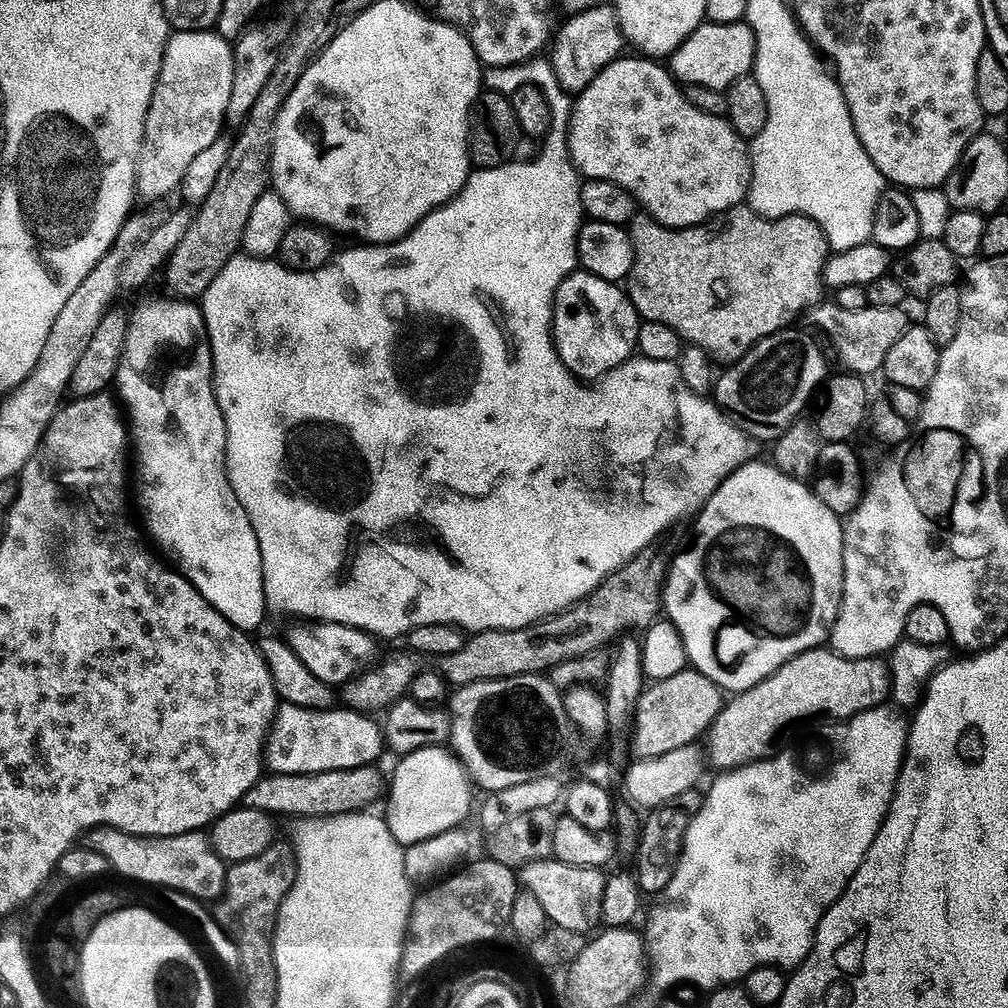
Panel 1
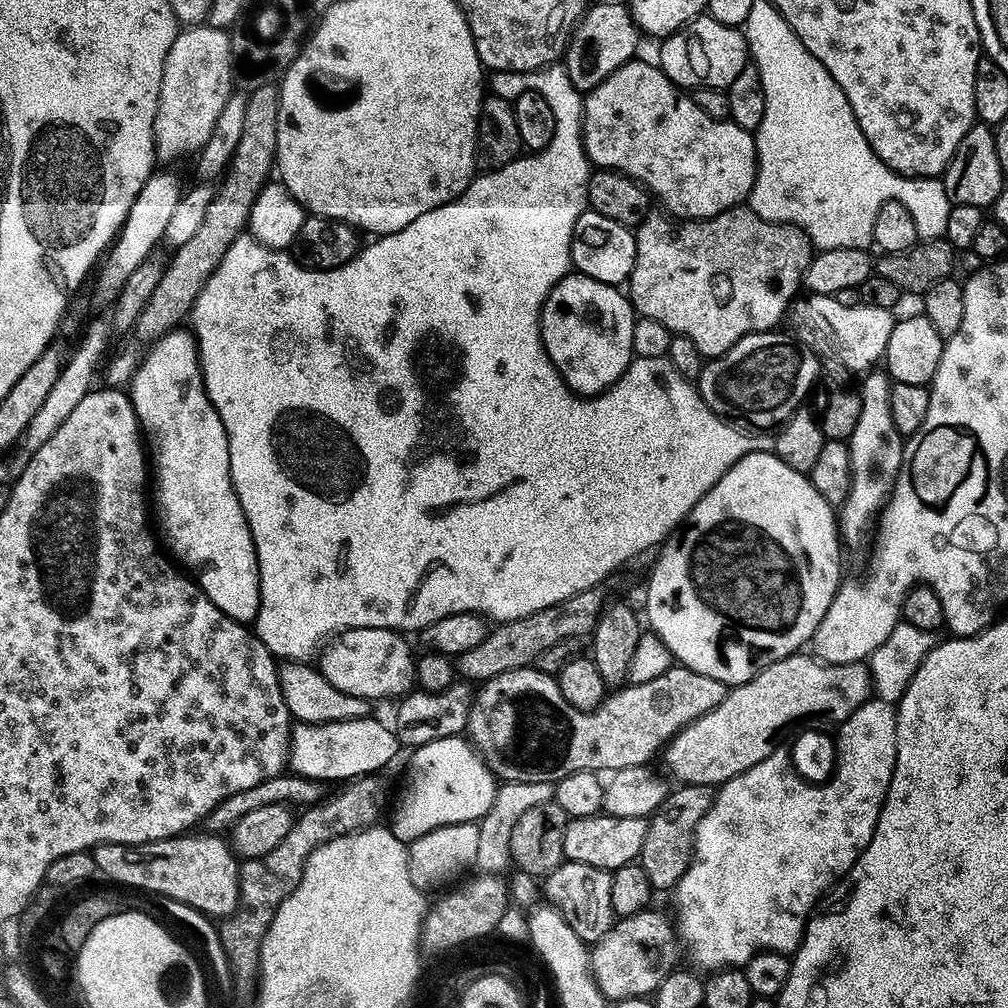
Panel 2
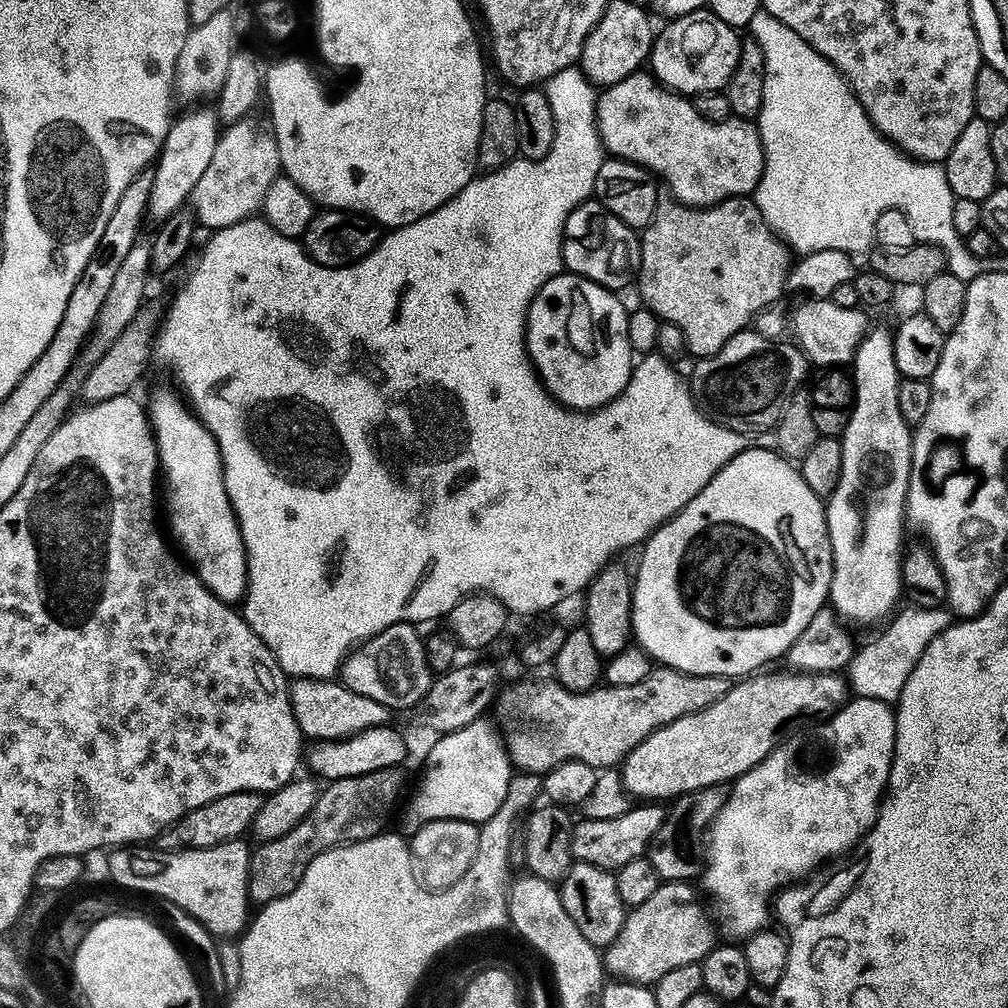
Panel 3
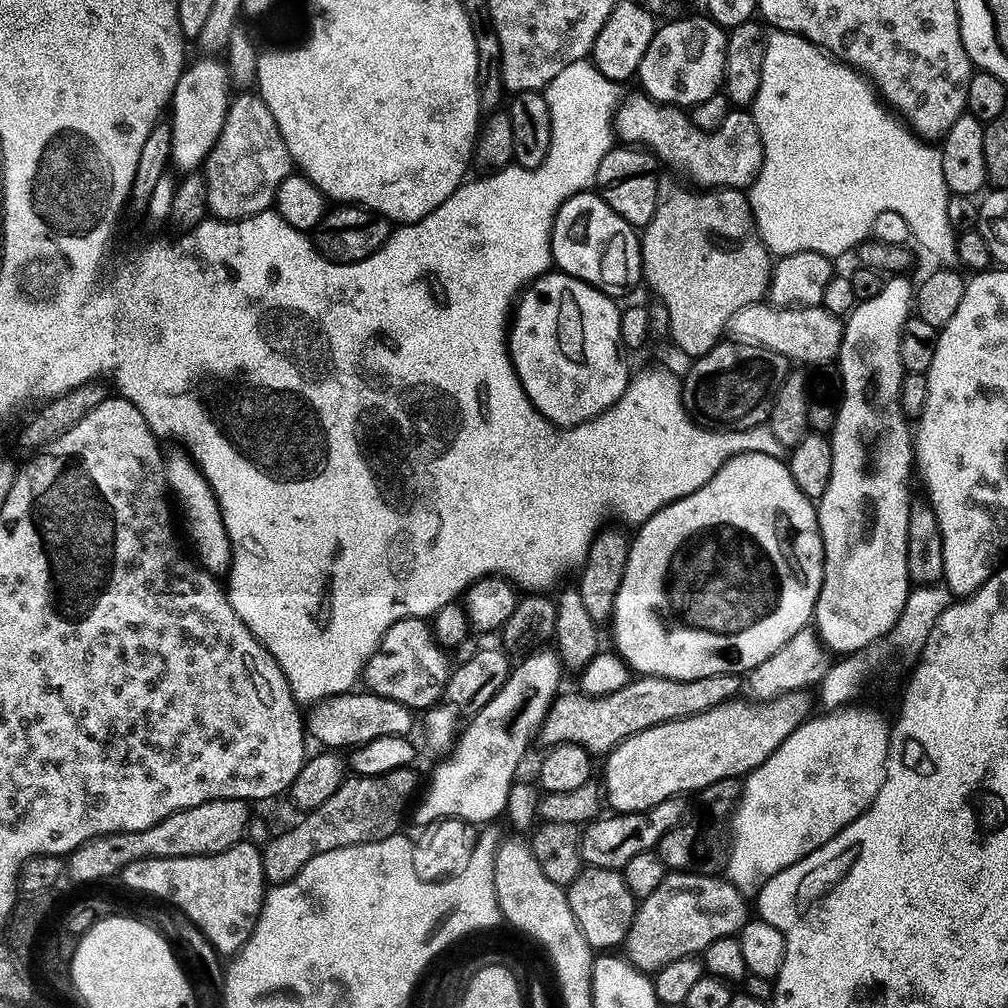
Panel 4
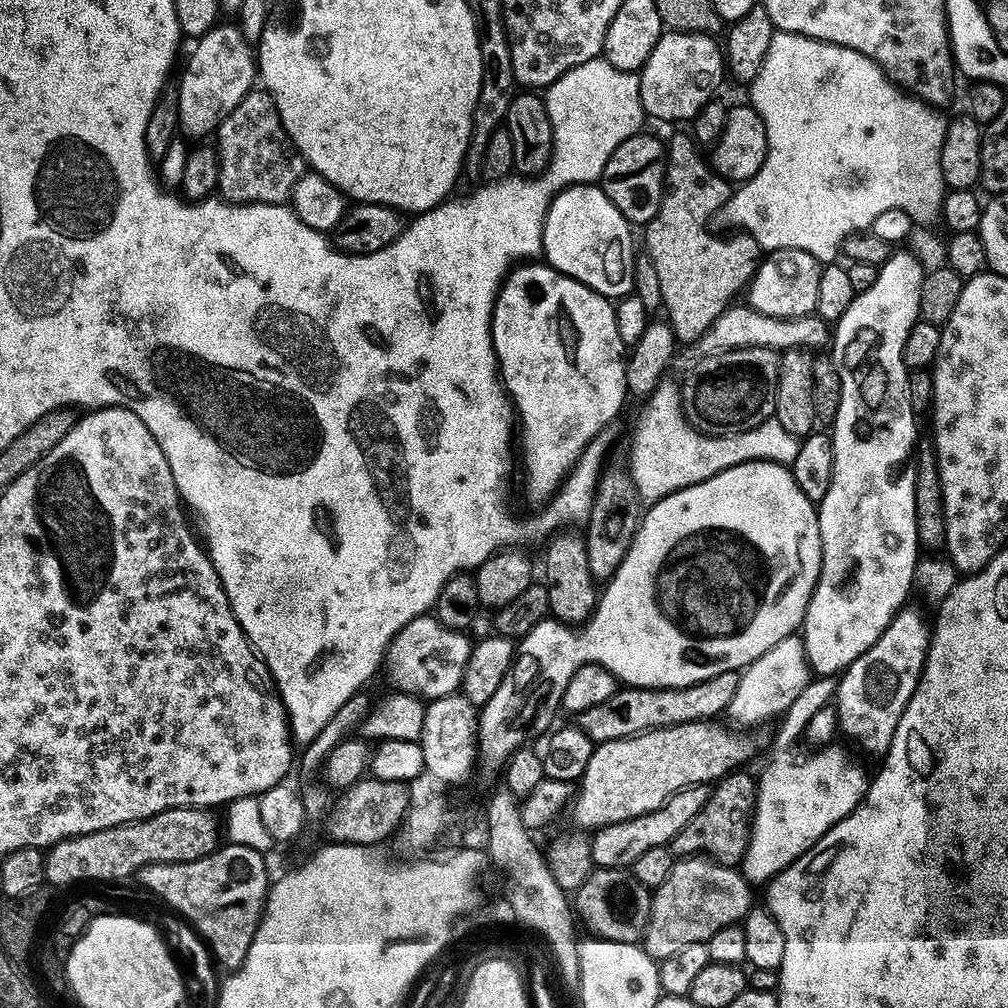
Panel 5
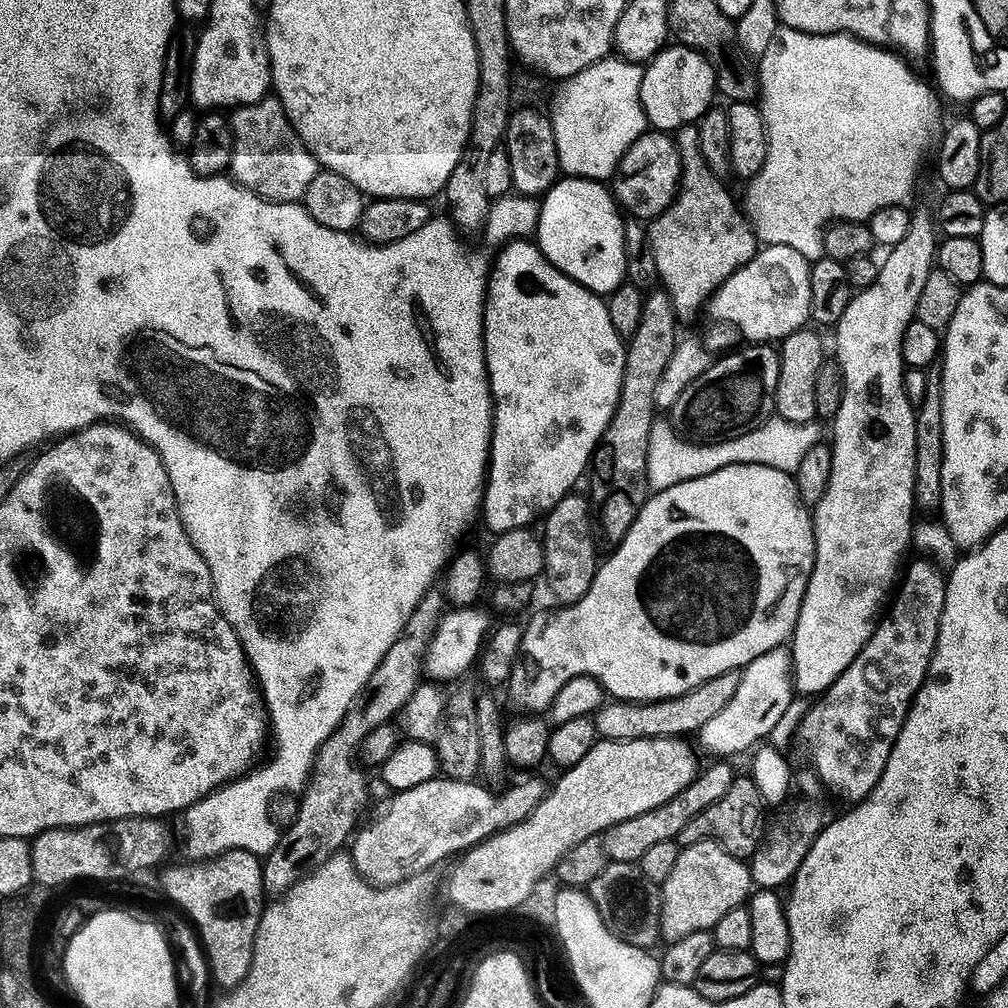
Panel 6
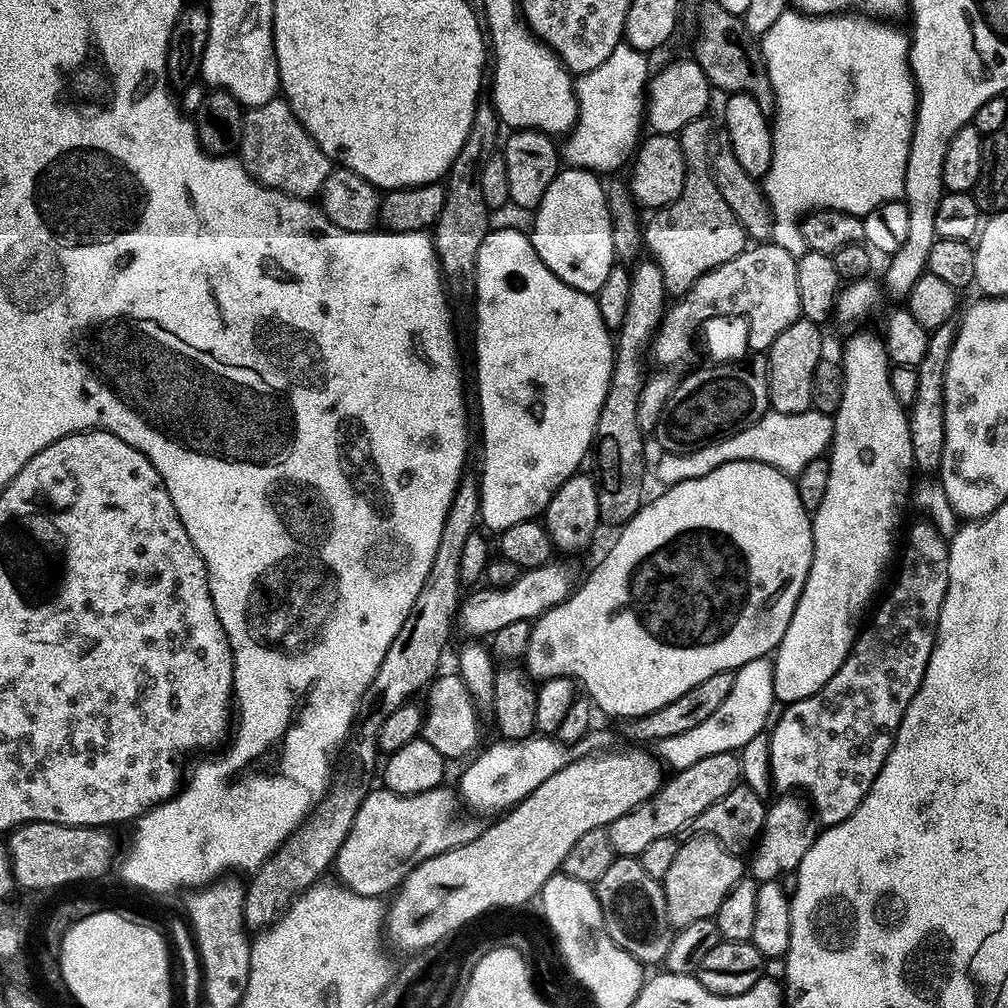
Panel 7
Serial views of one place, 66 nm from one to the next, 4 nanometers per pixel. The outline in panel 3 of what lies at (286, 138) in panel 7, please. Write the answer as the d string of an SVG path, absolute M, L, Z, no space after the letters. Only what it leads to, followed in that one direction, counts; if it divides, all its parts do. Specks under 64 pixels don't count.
M243 118L227 125L219 135L214 155L202 178L198 178L190 197L190 209L201 229L215 230L240 225L263 209L267 190L282 172L276 137L265 128L260 129L252 118Z

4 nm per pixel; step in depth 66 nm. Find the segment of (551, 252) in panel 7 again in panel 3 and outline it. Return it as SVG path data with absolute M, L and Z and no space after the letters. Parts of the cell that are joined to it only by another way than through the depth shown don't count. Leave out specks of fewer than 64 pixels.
M579 204L566 218L564 268L576 276L593 280L603 288L621 290L637 279L640 270L640 242L637 233L600 204Z

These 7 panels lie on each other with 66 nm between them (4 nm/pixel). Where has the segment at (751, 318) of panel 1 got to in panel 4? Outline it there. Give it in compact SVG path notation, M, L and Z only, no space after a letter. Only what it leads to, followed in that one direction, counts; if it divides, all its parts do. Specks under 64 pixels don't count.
M665 173L657 177L658 201L655 202L654 218L640 236L642 280L652 287L651 295L662 301L666 314L670 314L671 343L676 343L688 358L695 358L705 356L714 345L721 343L729 318L738 314L742 306L761 303L767 297L774 260L763 241L753 232L752 207L741 189L696 191L691 187L680 187L671 173Z

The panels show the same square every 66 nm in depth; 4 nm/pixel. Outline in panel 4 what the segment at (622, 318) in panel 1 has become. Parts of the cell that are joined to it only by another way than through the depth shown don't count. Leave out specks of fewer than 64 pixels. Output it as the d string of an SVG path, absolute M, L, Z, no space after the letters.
M549 270L538 279L532 281L521 291L515 305L514 311L510 317L510 327L508 329L508 356L512 359L516 373L518 374L522 386L526 390L526 394L530 398L530 402L541 414L552 424L558 424L561 428L573 428L576 424L582 424L587 420L593 420L598 414L602 414L614 402L618 402L620 395L626 390L630 379L630 371L624 365L624 360L620 357L622 351L622 343L620 338L620 315L621 309L616 308L617 301L611 296L607 296L605 292L601 292L599 288L595 288L592 284L582 282L578 278L568 276L565 272L559 270Z

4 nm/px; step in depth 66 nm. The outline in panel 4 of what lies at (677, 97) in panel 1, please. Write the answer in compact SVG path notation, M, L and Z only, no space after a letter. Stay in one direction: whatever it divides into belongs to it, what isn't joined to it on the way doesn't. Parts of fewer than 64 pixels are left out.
M625 95L614 117L614 136L628 146L639 146L652 153L661 165L669 164L673 173L681 172L701 189L747 189L756 181L764 161L764 147L751 111L729 111L726 122L712 132L703 132L694 126L691 115L685 109L659 104L649 96Z

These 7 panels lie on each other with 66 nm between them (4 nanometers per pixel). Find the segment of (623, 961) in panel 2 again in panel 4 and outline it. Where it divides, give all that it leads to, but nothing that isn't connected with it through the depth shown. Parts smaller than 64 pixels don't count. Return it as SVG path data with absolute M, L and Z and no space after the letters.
M669 871L662 886L639 901L636 917L622 945L623 955L633 967L647 974L654 974L679 959L699 957L706 946L710 946L710 942L718 942L718 938L739 933L740 927L750 918L750 904L744 900L747 900L745 893L738 891L723 875Z

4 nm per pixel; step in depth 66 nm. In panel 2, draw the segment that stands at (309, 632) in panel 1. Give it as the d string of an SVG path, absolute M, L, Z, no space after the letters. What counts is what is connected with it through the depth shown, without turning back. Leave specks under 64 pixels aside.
M347 628L323 645L318 656L319 672L342 694L354 694L369 702L403 698L417 683L417 657L400 636L395 628Z

